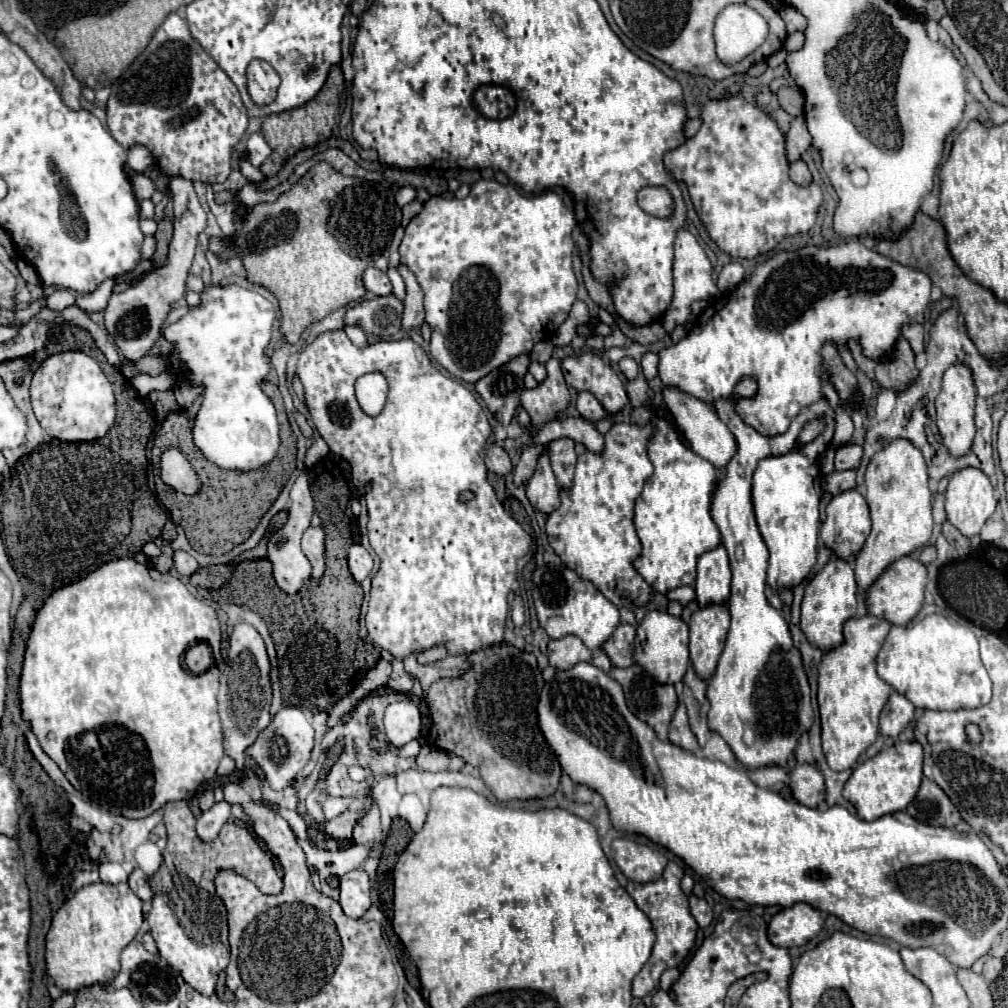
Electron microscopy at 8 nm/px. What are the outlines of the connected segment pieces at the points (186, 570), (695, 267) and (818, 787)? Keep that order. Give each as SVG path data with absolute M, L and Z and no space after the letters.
M184 550L174 552L174 566L176 566L178 574L182 574L182 576L192 576L200 568L198 562Z
M688 230L678 232L676 242L674 242L674 252L676 252L676 258L674 258L674 298L672 298L672 304L666 312L666 320L664 320L666 324L662 324L666 332L672 332L678 324L688 324L694 320L694 314L690 310L690 304L694 300L712 300L714 296L718 296L718 286L712 280L714 268L710 264L710 258L706 256L704 248L696 242L696 238Z
M796 764L792 770L790 788L794 798L810 808L818 808L824 804L826 798L826 786L822 772L816 766L810 764Z

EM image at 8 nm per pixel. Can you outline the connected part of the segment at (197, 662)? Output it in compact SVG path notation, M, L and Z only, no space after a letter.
M190 648L184 654L184 662L190 672L206 672L214 664L210 654L190 654Z

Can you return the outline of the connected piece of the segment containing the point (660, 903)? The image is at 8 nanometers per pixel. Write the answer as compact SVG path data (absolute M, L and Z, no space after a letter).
M668 862L668 866L666 866L660 880L646 882L646 884L638 884L638 882L628 882L626 884L626 892L634 898L636 906L644 914L648 914L648 918L652 920L654 932L656 932L656 942L654 942L654 948L652 948L652 956L648 958L644 968L636 974L634 984L632 984L632 994L636 998L644 998L650 992L654 992L658 988L660 974L668 968L678 968L684 962L684 958L690 954L692 946L694 946L698 924L694 922L694 916L690 914L688 896L680 890L682 876L684 876L684 870L676 862Z

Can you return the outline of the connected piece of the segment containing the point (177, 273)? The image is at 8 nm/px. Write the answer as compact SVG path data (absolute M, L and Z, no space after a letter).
M178 176L170 180L170 188L172 188L172 204L174 204L174 236L170 242L168 260L162 266L146 272L142 280L132 284L128 290L114 292L104 310L106 330L112 334L114 344L120 348L120 352L132 362L148 354L148 350L160 338L162 324L166 316L170 314L172 306L184 298L186 276L188 276L188 270L194 258L198 234L206 228L206 212L196 198L192 182Z

